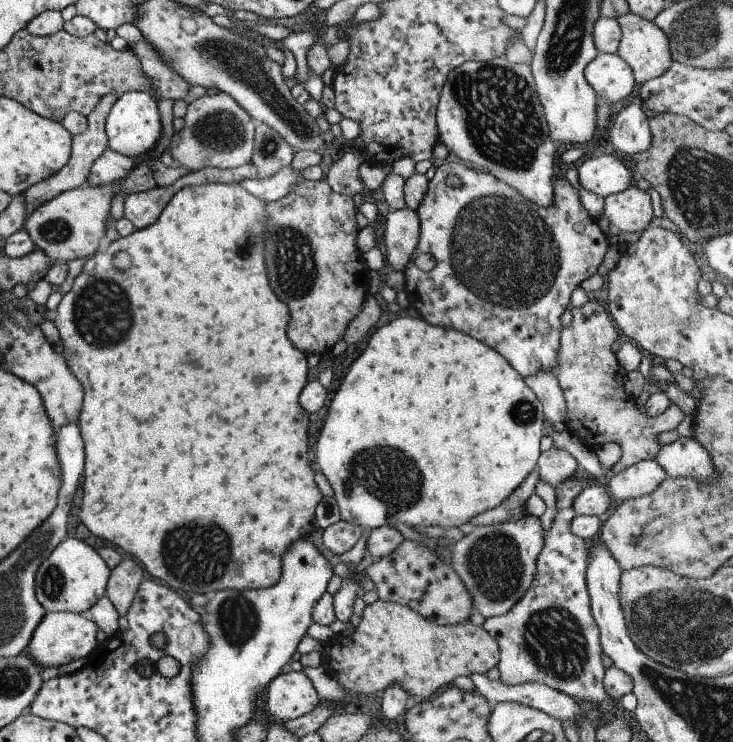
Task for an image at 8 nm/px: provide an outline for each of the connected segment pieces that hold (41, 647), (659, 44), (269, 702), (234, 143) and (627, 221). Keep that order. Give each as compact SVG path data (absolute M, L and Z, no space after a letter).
M46 612L39 624L33 629L31 638L26 644L25 650L29 658L45 669L53 666L63 666L71 661L87 658L88 654L95 648L96 624L92 620L87 620L75 613Z
M631 12L615 19L620 28L620 41L616 53L630 66L636 86L662 75L672 64L670 48L665 34L651 21Z
M301 671L280 672L263 692L263 710L267 710L271 719L279 721L303 716L321 701Z
M218 91L213 95L203 95L197 99L189 99L186 113L182 117L184 126L181 131L175 132L179 135L179 142L171 148L171 157L180 166L189 170L199 170L203 166L215 168L237 168L250 162L256 122L239 106L226 92Z
M633 183L625 190L605 197L603 206L605 218L620 234L642 231L653 218L647 191Z

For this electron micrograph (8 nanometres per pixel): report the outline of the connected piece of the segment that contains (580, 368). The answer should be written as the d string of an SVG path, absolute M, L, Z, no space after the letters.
M590 297L580 308L569 309L571 323L561 329L556 365L552 366L552 373L561 389L567 421L574 436L593 452L605 443L619 445L620 458L610 468L614 474L618 474L640 460L653 459L660 449L656 436L663 431L675 431L684 414L672 402L654 417L638 412L633 398L624 393L622 382L625 371L609 347L617 338L617 332L603 304Z

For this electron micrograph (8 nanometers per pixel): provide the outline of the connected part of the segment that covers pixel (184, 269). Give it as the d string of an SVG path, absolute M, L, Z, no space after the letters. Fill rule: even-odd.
M205 183L204 185L190 185L183 187L178 190L168 202L168 205L161 211L160 217L151 226L145 227L132 232L126 237L120 237L116 241L109 244L108 249L105 252L95 252L90 255L81 273L74 278L73 284L70 290L63 294L59 304L57 305L56 311L52 314L53 322L57 332L60 336L61 352L60 355L64 358L68 369L71 374L77 378L77 382L81 384L83 388L83 406L81 406L81 414L77 419L76 425L78 426L79 432L81 432L81 440L83 440L83 450L85 450L85 466L82 470L83 482L82 482L82 496L81 505L79 506L78 517L83 523L83 526L97 538L113 544L115 548L123 550L125 554L137 558L137 562L141 562L141 566L157 580L161 580L170 589L180 592L185 597L190 597L194 594L205 594L211 595L215 591L222 591L225 589L233 590L245 590L249 589L264 589L273 586L279 578L281 572L280 558L283 556L287 546L292 545L293 541L298 538L306 538L308 534L316 529L316 520L314 519L314 508L317 502L321 498L321 494L313 481L312 468L309 467L307 461L307 423L309 420L308 412L299 406L297 402L297 394L301 392L301 388L305 386L307 380L307 355L303 354L300 350L295 350L292 342L287 338L286 326L289 320L289 311L284 301L277 300L273 296L273 292L269 290L267 286L267 280L265 280L265 266L263 266L264 256L264 222L266 221L266 212L264 206L266 203L261 199L255 198L252 194L249 194L246 190L243 190L237 183L220 184L220 183ZM115 252L127 252L131 256L131 268L127 270L117 270L113 268L111 264L111 256ZM149 376L151 378L151 388L149 390L139 390L137 384Z

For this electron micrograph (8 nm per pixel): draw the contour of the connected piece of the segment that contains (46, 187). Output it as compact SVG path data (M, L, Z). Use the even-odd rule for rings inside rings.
M116 93L102 96L100 102L97 102L93 110L86 116L87 128L85 132L78 135L72 135L72 140L70 142L70 157L63 168L24 190L23 194L27 216L29 216L40 204L55 198L58 194L61 194L61 192L87 184L91 165L101 156L101 153L108 148L104 131L104 122L109 109L113 106L117 98L119 98L119 95Z

